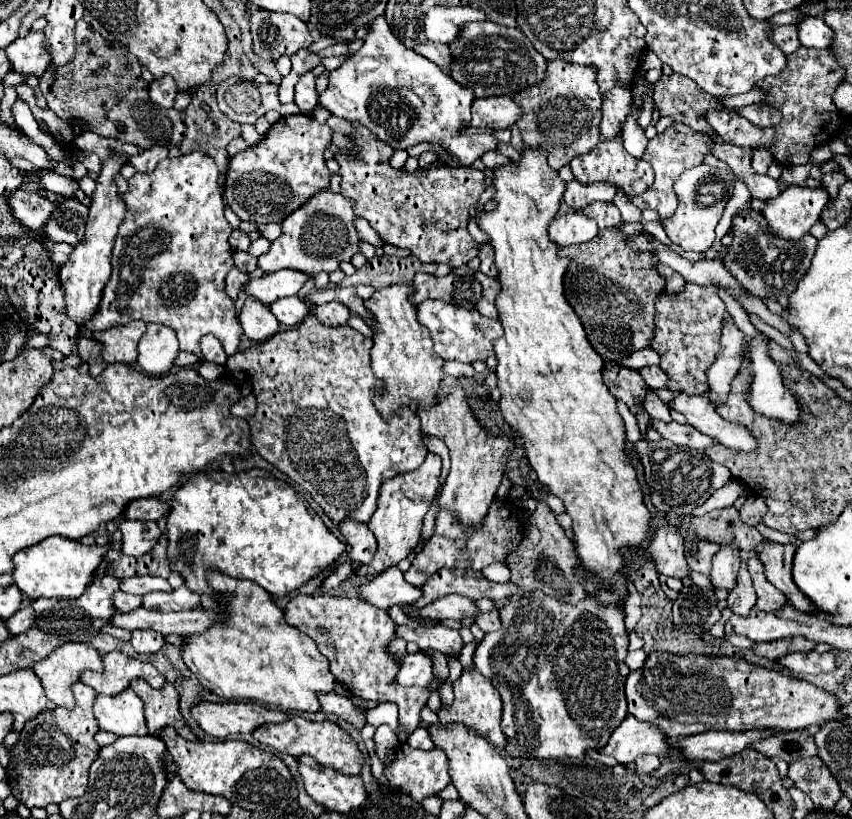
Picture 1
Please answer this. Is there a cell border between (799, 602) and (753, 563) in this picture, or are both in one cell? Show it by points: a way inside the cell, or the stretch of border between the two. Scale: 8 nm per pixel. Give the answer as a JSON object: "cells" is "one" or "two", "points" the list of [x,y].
{"cells":"two","points":[[756,556],[762,561],[767,579],[777,589],[780,589],[781,593],[785,594],[788,602]]}

